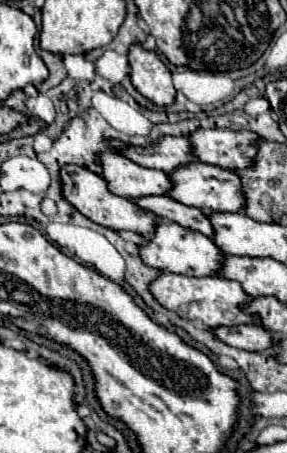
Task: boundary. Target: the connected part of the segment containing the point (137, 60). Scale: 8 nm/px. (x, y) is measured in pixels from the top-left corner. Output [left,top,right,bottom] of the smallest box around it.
[128,41,176,105]

